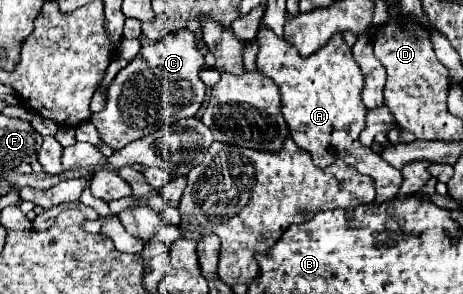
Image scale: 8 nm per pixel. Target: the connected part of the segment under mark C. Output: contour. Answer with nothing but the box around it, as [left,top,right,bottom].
[91,29,207,151]

